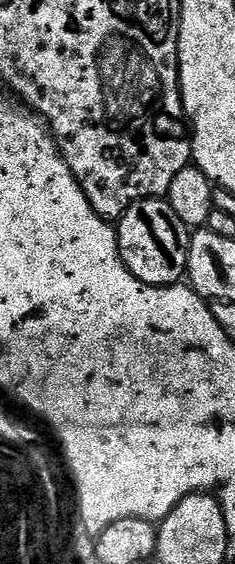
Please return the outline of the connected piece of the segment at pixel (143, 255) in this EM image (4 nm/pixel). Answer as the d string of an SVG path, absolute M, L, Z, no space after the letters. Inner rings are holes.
M148 197L134 203L119 218L115 231L126 267L142 283L175 285L185 276L192 233L190 226L174 215L174 207L170 207L167 199Z

